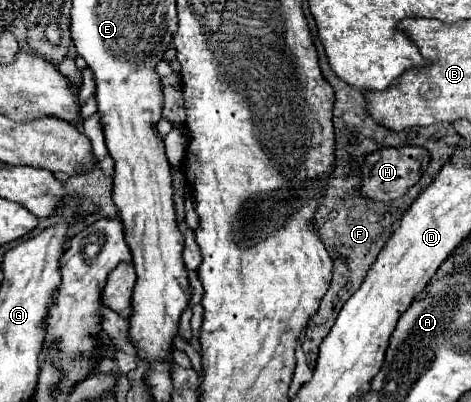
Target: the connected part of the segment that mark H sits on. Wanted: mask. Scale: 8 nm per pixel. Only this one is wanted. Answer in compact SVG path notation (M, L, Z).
M403 146L403 148L383 148L371 154L367 158L367 166L363 166L363 186L361 190L367 194L367 198L375 200L395 200L403 196L413 184L419 182L423 170L427 168L429 152L425 148L417 146Z

